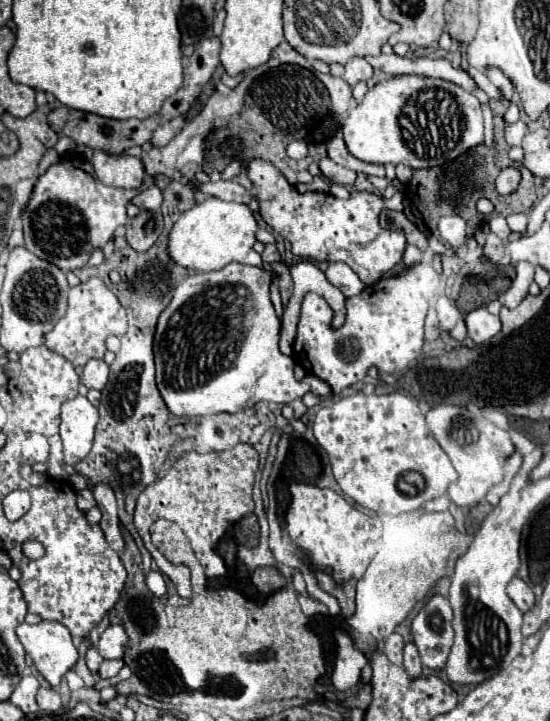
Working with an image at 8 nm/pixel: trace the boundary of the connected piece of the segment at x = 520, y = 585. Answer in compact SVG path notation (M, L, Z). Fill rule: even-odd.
M514 577L508 585L508 597L516 603L516 607L520 611L528 611L534 605L534 593L530 589L530 585L526 585L520 577Z

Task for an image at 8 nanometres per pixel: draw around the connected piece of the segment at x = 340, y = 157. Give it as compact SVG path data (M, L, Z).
M340 131L328 140L327 154L328 157L330 157L332 161L336 161L338 165L348 167L348 169L352 169L352 171L362 171L362 173L366 173L366 175L376 175L378 171L380 171L380 175L382 175L382 169L384 169L382 165L370 165L370 163L364 163L364 161L354 159L354 157L348 153L348 149L346 149Z

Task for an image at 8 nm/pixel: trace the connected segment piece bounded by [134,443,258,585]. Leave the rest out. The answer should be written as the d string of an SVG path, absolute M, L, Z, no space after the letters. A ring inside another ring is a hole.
M238 443L228 451L212 451L212 453L188 451L174 463L174 467L162 479L156 479L140 493L134 511L134 525L140 537L144 539L146 549L154 557L158 569L164 575L168 575L174 581L174 585L176 585L176 565L164 559L164 555L150 543L148 527L156 519L174 521L188 535L190 543L194 543L194 553L202 563L206 577L224 575L226 565L222 557L216 553L216 545L226 533L230 523L242 519L246 513L253 512L252 491L256 469L258 469L258 453L248 443Z

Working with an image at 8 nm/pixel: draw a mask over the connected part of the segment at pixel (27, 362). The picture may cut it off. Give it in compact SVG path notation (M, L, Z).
M44 345L20 353L20 365L22 365L22 373L10 379L8 383L8 391L12 395L12 405L14 405L14 421L24 431L42 433L48 439L54 439L58 437L62 403L78 397L80 379L74 371L74 365L68 359L48 351Z

